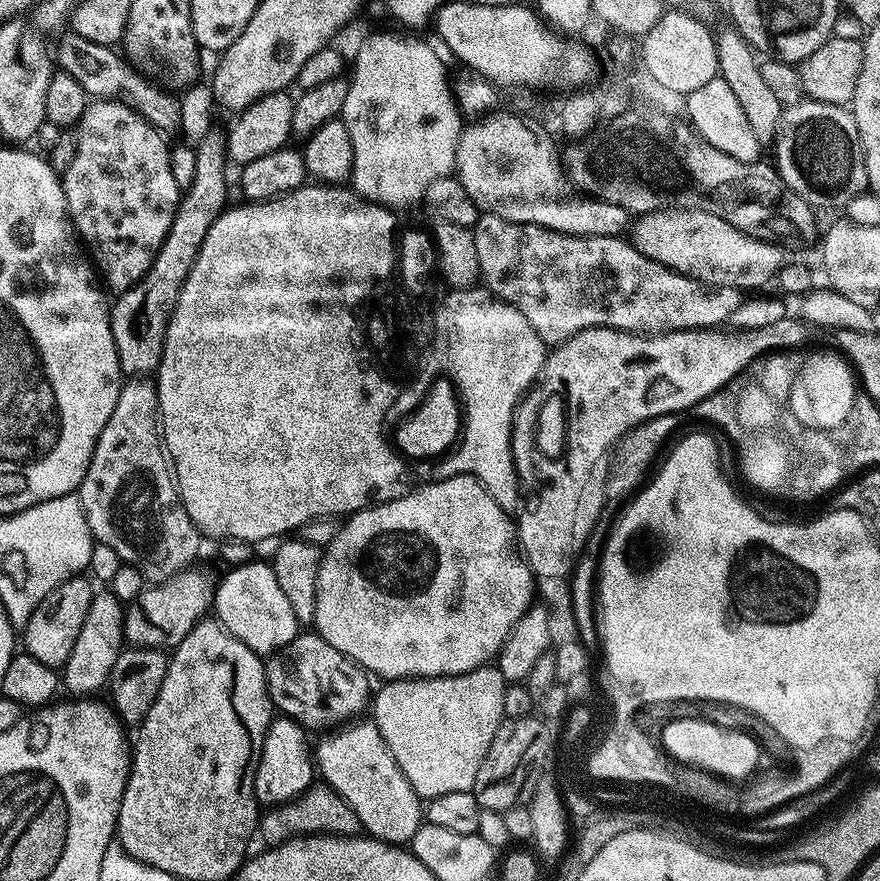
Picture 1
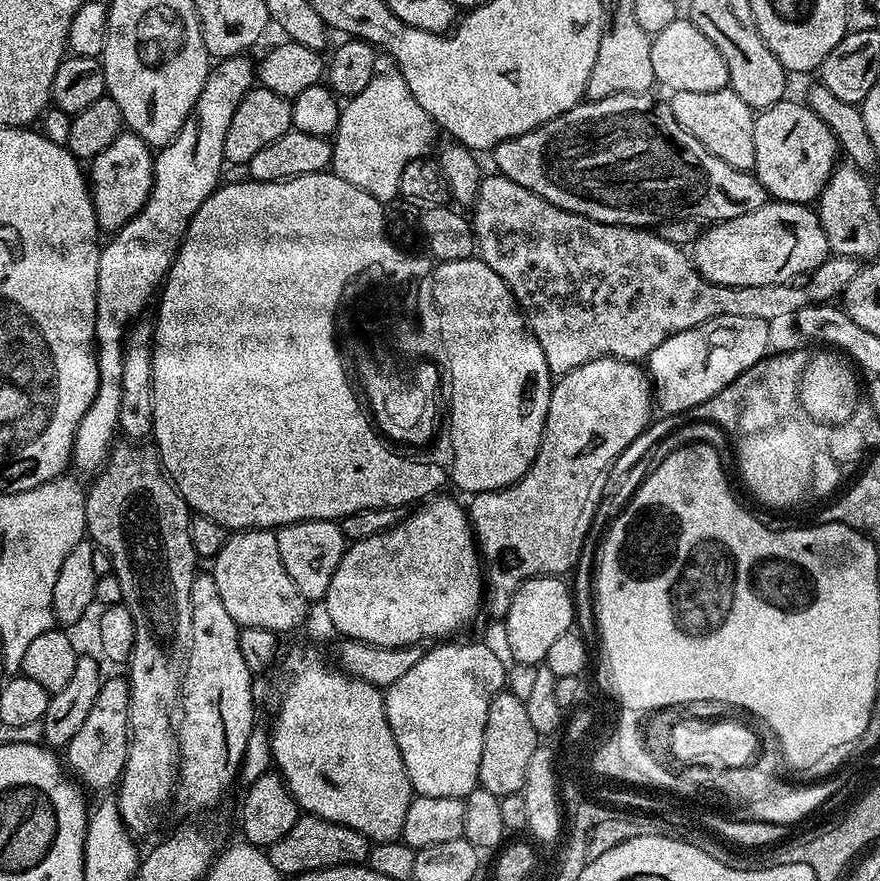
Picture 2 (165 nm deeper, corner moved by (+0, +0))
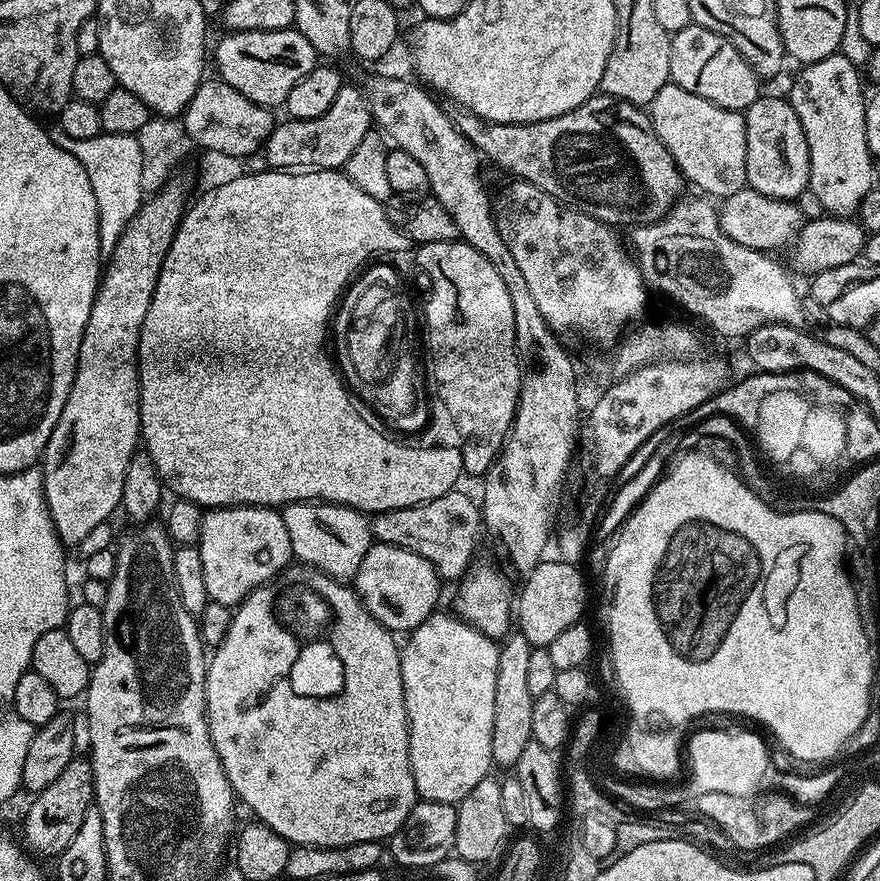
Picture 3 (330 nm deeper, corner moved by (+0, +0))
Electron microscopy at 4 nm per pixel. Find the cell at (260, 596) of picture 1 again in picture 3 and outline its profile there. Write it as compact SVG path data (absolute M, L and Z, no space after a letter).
M253 504L205 511L198 547L209 600L229 606L242 603L254 589L275 580L293 559L283 515L275 508L255 508Z

